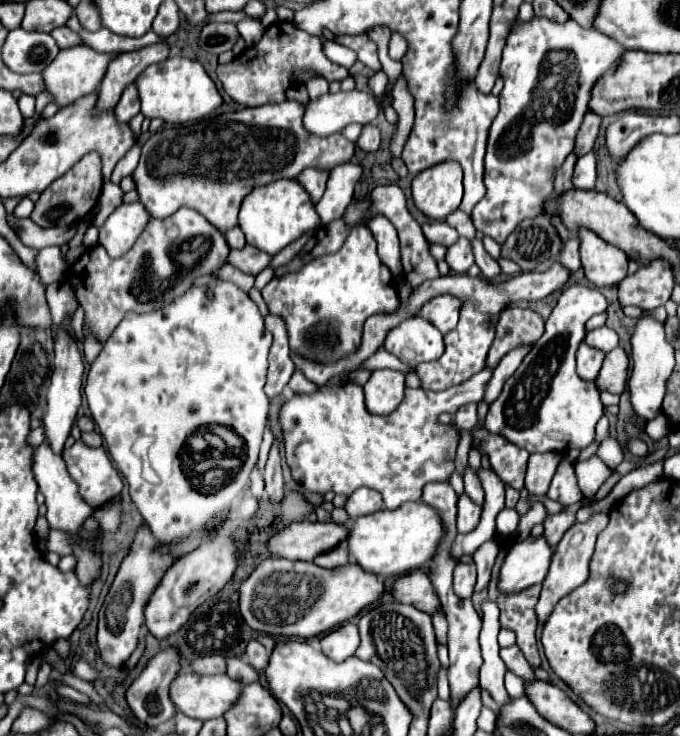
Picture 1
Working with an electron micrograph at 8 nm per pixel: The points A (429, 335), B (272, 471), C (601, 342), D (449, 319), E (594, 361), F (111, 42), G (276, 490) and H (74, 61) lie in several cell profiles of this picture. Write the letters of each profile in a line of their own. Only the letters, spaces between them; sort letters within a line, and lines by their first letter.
A
B G
C
D
E
F
H

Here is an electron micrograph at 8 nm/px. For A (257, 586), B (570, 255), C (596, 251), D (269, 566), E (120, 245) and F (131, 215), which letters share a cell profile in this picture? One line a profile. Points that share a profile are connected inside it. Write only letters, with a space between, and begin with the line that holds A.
A D
B
C
E F

